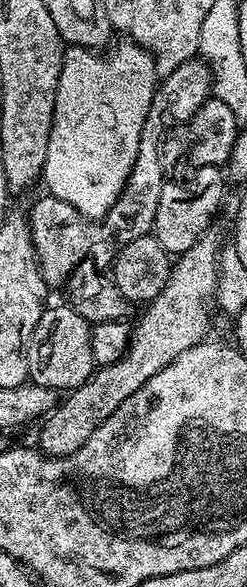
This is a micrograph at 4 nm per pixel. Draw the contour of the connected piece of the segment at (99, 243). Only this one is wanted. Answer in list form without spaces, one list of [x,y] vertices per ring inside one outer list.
[[[195,57],[188,60],[184,65],[180,65],[171,75],[165,76],[154,89],[152,105],[148,109],[148,117],[144,121],[144,129],[140,137],[140,149],[138,150],[138,160],[112,209],[100,221],[85,219],[81,213],[68,201],[60,201],[60,197],[49,193],[43,194],[43,199],[38,200],[34,208],[28,211],[30,220],[30,232],[34,242],[34,250],[40,256],[40,266],[42,276],[47,288],[54,289],[67,282],[75,271],[83,266],[86,258],[95,259],[97,266],[102,269],[109,268],[114,259],[118,256],[118,251],[128,245],[128,241],[136,241],[136,237],[144,237],[154,230],[156,221],[156,205],[160,205],[160,189],[168,181],[168,175],[162,172],[162,138],[166,135],[169,127],[186,124],[194,116],[196,109],[204,105],[204,101],[212,95],[212,72],[210,64],[201,58]]]

